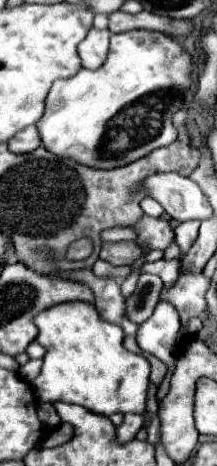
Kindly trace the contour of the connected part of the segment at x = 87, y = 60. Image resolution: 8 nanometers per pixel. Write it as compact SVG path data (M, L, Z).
M90 28L86 38L78 46L82 66L90 68L90 70L102 66L102 62L106 60L106 54L108 54L108 42L110 42L110 30L108 28L104 28L104 30Z

